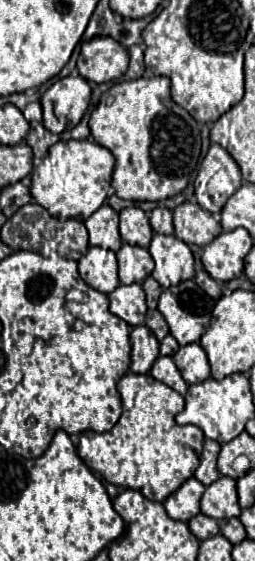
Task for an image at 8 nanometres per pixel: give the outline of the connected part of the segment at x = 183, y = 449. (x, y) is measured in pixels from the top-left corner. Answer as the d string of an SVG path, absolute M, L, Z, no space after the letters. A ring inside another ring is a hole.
M126 374L118 382L118 392L122 396L122 416L116 422L116 426L110 432L82 432L80 442L78 442L78 456L82 462L92 472L98 472L106 482L122 486L122 488L132 488L142 492L146 498L164 502L178 486L182 486L188 478L194 476L200 454L202 454L202 444L204 444L204 434L198 426L178 426L174 416L184 408L184 398L172 390L170 386L154 380L150 374Z

